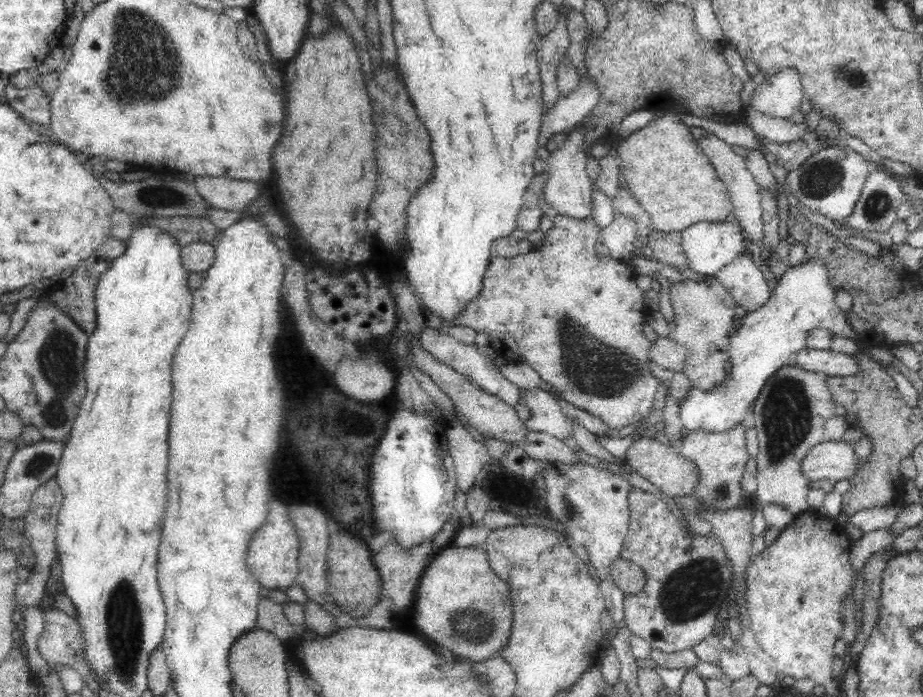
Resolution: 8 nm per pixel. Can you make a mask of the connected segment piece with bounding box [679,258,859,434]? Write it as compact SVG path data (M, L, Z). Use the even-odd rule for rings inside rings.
M814 258L787 269L777 280L768 302L748 312L741 320L741 326L729 340L731 364L727 379L707 391L692 387L685 399L679 402L684 430L688 434L698 430L720 433L742 424L744 417L748 416L748 408L753 406L766 380L776 370L790 364L793 356L805 347L807 335L818 329L828 330L834 336L851 338L859 343L843 311L834 302L834 290L826 264Z

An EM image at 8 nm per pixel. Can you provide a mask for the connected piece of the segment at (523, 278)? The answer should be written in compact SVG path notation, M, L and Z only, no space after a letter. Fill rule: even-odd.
M558 214L553 220L553 226L544 233L544 237L540 242L540 246L528 253L519 253L518 256L506 259L502 257L492 256L488 262L488 268L485 269L482 278L480 294L474 300L470 300L465 305L464 312L460 316L456 316L452 322L443 322L439 320L441 325L447 329L452 325L466 326L477 333L486 333L489 336L489 348L491 348L494 358L497 360L505 360L509 362L526 362L536 372L544 382L548 382L552 389L560 393L564 400L568 403L582 409L586 412L600 418L612 431L618 432L624 427L639 422L648 416L650 408L654 402L654 394L660 381L650 372L649 348L652 342L648 340L643 333L643 322L649 316L649 312L643 301L644 292L636 285L637 274L625 262L614 260L610 256L605 257L596 253L596 247L599 244L599 232L601 228L593 220L588 218L585 220L572 219L570 216ZM536 267L548 267L548 272L536 272Z

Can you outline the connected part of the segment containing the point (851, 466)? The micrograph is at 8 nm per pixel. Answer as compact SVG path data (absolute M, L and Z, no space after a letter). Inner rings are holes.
M826 441L810 448L802 460L802 473L813 484L823 479L850 480L862 465L854 455L854 444Z

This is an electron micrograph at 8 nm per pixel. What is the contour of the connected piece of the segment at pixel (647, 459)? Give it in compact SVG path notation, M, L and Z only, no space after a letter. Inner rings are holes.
M641 438L630 444L624 460L628 467L632 468L640 476L646 478L650 484L654 484L660 491L671 497L695 498L692 494L699 481L699 470L696 464L685 458L672 445L665 446L653 438Z

